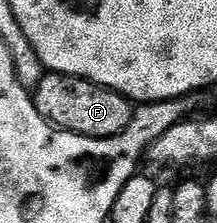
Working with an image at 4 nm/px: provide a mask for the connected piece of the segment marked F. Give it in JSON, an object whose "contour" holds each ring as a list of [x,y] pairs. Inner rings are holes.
{"contour":[[[53,73],[43,74],[32,98],[40,117],[47,119],[53,127],[93,139],[107,139],[124,133],[132,121],[135,109],[131,100],[112,89],[80,77]]]}

